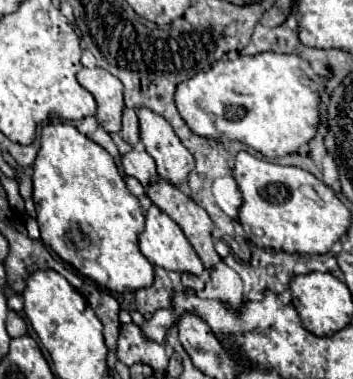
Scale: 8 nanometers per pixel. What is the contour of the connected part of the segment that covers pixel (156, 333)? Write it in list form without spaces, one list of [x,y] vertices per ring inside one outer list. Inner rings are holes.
[[[169,308],[169,310],[157,310],[157,312],[141,326],[143,336],[145,336],[147,340],[153,340],[153,342],[161,344],[161,342],[165,340],[165,334],[167,334],[167,330],[169,330],[173,318],[179,318],[173,308]]]

